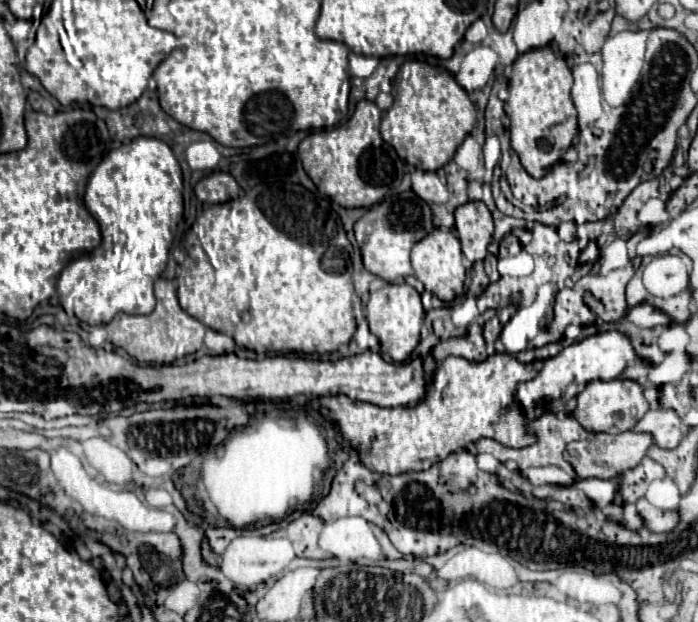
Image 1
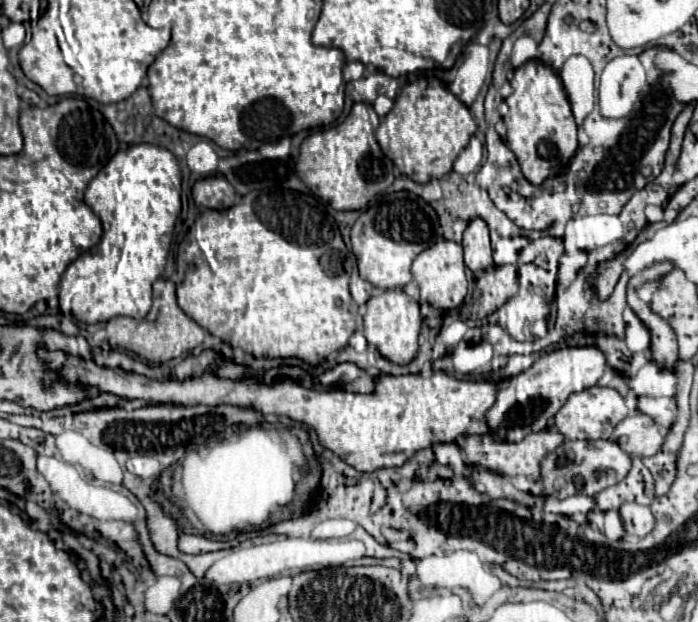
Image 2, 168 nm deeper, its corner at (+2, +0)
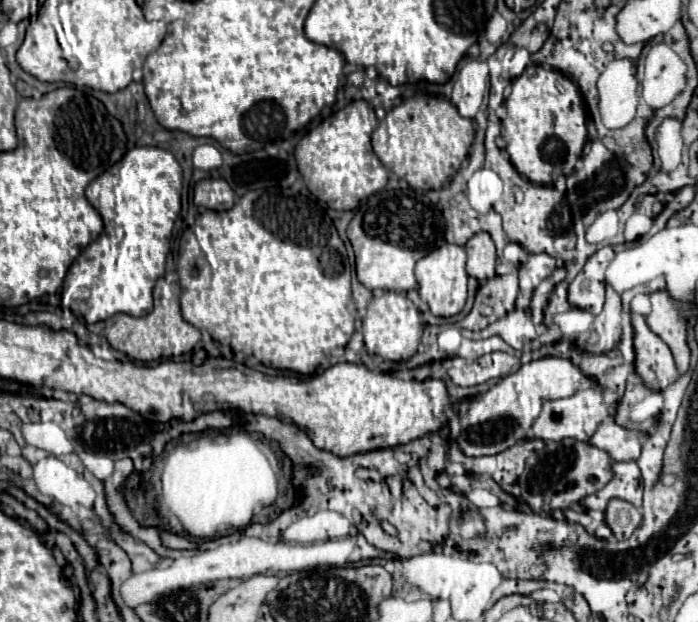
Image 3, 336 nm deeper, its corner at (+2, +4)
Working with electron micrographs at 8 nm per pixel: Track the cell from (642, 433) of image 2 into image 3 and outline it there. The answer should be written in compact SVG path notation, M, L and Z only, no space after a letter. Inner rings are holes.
M608 417L598 425L588 443L606 451L612 461L636 461L642 449L642 433L624 429Z

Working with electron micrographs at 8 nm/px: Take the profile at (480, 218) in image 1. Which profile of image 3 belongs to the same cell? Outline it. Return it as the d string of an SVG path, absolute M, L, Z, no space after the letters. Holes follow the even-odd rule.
M486 233L474 235L474 239L466 243L466 253L468 253L466 271L470 277L478 281L486 281L496 275L494 271L496 269L496 249L494 249L494 241L490 239L490 235Z

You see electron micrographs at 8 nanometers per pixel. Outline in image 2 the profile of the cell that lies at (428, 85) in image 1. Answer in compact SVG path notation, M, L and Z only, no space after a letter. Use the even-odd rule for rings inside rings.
M420 77L408 83L394 99L392 111L376 129L376 139L404 175L416 183L428 183L452 171L454 159L474 133L476 121L470 109L438 77Z

